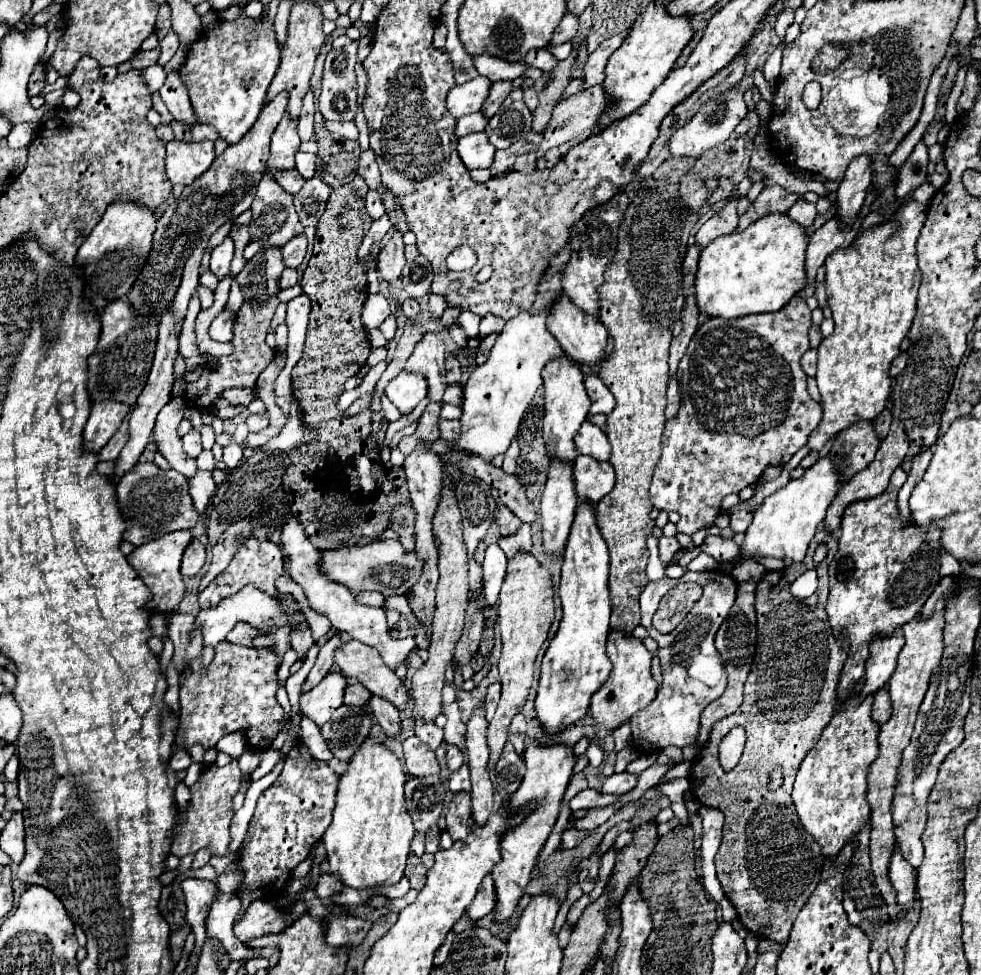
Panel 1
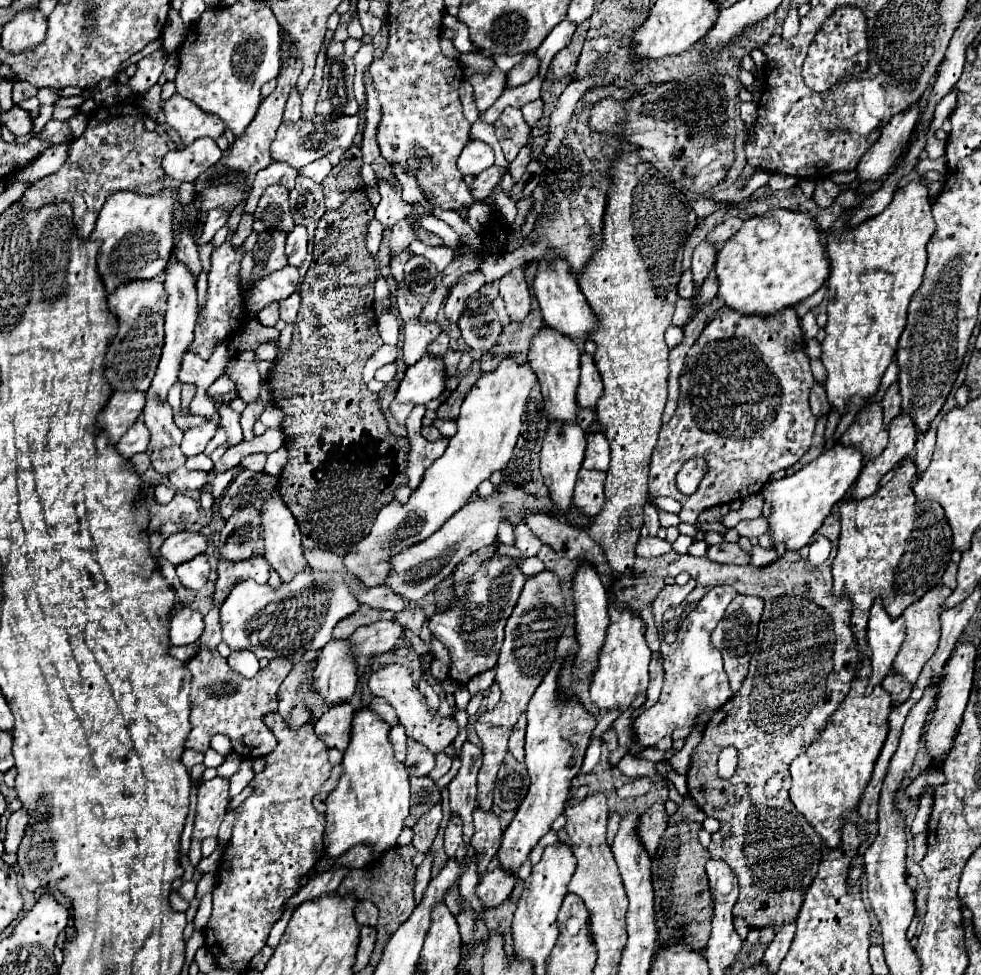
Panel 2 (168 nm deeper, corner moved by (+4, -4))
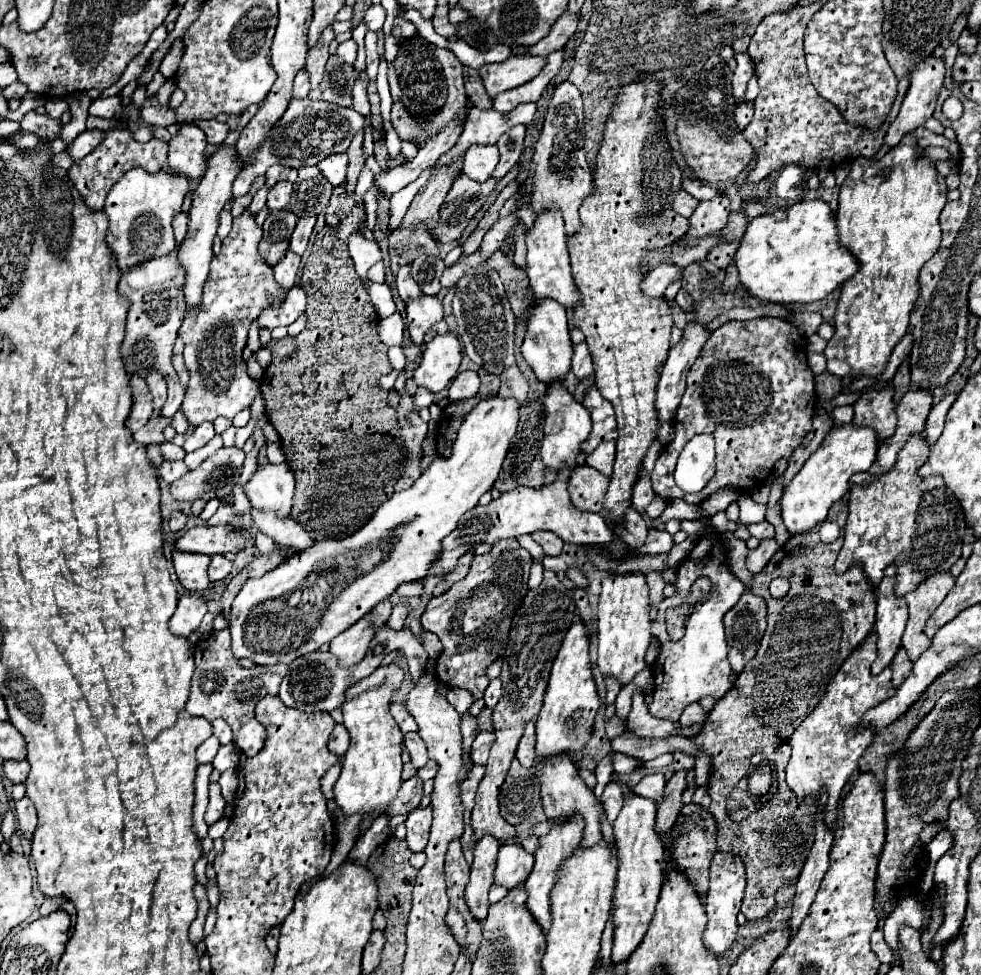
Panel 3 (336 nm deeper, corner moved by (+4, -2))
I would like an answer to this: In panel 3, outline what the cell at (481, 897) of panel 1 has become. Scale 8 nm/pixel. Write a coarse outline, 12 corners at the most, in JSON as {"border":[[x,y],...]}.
{"border":[[502,845],[494,883],[514,889],[532,871],[534,855]]}

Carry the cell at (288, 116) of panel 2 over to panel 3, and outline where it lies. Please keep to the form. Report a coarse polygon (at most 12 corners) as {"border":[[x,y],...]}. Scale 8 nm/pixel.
{"border":[[306,69],[294,79],[294,97],[308,99],[310,83]]}

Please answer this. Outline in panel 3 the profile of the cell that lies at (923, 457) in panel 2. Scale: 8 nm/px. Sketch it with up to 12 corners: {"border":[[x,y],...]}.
{"border":[[944,395],[932,407],[924,439],[932,447],[944,427],[944,417],[956,395]]}

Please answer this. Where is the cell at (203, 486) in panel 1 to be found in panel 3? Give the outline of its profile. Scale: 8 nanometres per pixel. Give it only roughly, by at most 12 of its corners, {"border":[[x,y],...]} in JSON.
{"border":[[184,461],[162,463],[160,477],[166,483],[180,479],[190,469]]}

